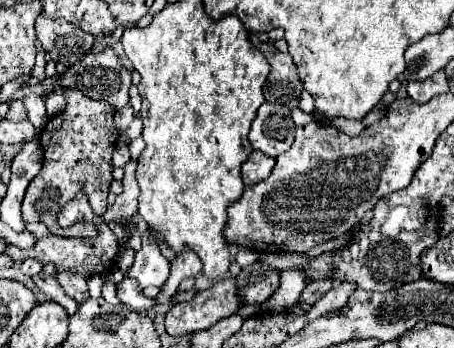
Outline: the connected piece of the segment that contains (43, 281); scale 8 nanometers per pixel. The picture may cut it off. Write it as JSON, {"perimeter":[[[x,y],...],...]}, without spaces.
{"perimeter":[[[39,273],[39,275],[35,275],[33,277],[35,279],[35,285],[51,299],[51,301],[55,301],[55,303],[59,303],[59,305],[63,305],[65,309],[67,309],[67,313],[69,315],[75,315],[75,311],[77,311],[77,307],[79,307],[79,303],[75,301],[75,299],[71,299],[65,291],[63,291],[63,287],[59,285],[59,281],[57,281],[57,277],[55,275],[47,275],[47,273]]]}

